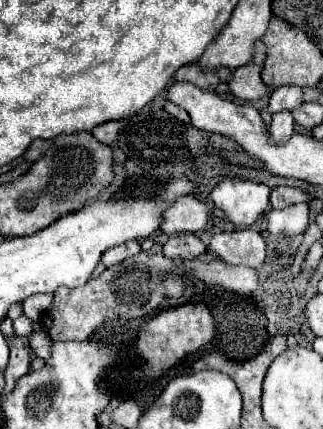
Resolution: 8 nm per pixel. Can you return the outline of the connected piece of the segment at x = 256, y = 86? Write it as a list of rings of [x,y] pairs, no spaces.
[[[260,40],[254,44],[254,58],[248,64],[236,68],[232,72],[232,80],[228,80],[228,88],[234,96],[238,96],[242,100],[258,100],[268,94],[268,88],[260,80],[264,56],[266,56],[266,46]]]

